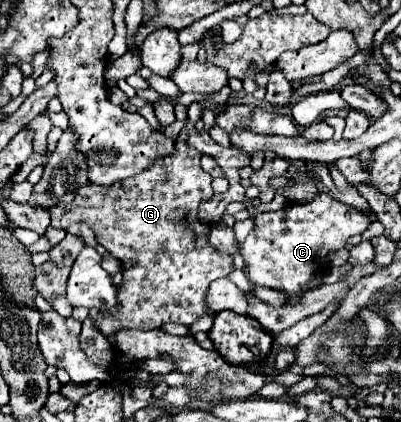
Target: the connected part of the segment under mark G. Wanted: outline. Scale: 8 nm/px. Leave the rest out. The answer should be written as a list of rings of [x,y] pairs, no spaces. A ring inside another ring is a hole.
[[[191,104],[187,108],[187,118],[189,122],[185,124],[181,136],[175,140],[175,150],[171,156],[165,160],[159,160],[151,164],[147,170],[113,182],[109,186],[99,186],[99,184],[85,184],[79,188],[77,196],[73,202],[61,206],[55,206],[49,210],[51,214],[51,226],[59,230],[67,230],[71,222],[85,222],[93,234],[95,240],[107,248],[109,254],[113,254],[123,268],[123,282],[119,286],[119,304],[115,316],[105,316],[97,314],[97,328],[105,334],[111,336],[119,328],[139,328],[139,330],[155,330],[161,328],[165,322],[175,322],[175,324],[193,324],[199,316],[207,314],[207,308],[203,306],[209,284],[221,276],[227,276],[233,272],[233,256],[219,252],[215,246],[209,242],[209,224],[203,224],[197,216],[199,204],[203,200],[209,200],[213,196],[211,190],[211,176],[201,168],[199,160],[201,154],[197,150],[191,150],[187,146],[187,134],[191,128],[195,128],[195,122],[199,120],[201,110],[199,104]]]

